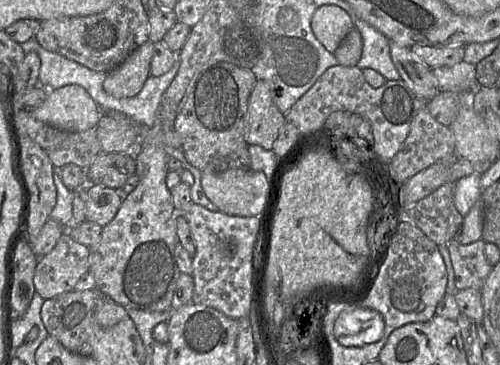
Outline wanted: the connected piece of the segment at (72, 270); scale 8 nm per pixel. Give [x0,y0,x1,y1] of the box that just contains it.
[33,232,89,300]

